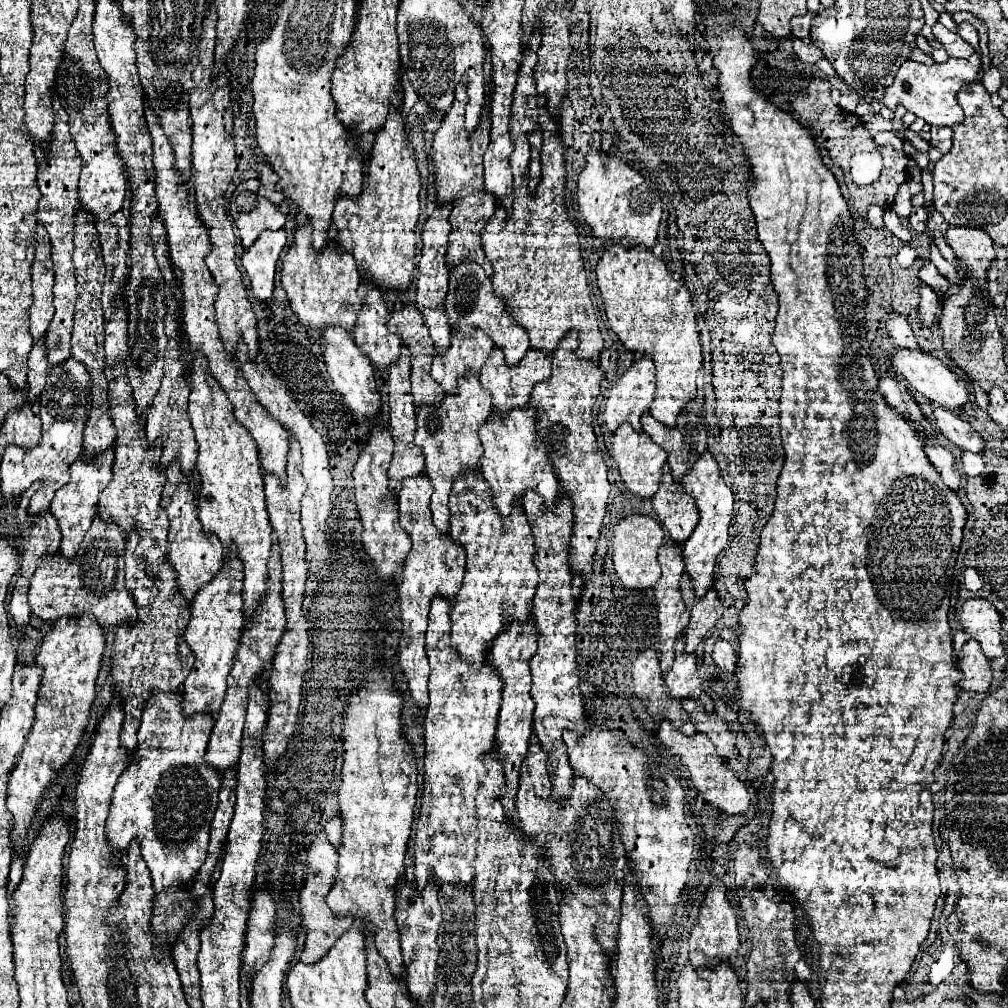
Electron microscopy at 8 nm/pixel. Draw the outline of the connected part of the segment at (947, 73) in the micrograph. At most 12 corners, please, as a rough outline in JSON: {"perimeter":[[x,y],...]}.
{"perimeter":[[971,24],[956,32],[975,54],[943,64],[905,60],[889,86],[931,126],[961,122],[961,86],[981,72],[979,36]]}

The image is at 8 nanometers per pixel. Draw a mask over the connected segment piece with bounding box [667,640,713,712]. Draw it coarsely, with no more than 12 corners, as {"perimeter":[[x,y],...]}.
{"perimeter":[[677,640],[677,658],[667,672],[673,698],[693,698],[713,712],[701,688],[695,654]]}

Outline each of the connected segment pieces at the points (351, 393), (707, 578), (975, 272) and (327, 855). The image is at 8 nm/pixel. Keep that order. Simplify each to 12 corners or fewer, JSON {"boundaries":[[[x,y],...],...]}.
{"boundaries":[[[341,328],[323,352],[335,390],[353,416],[375,420],[381,396],[369,358]],[[701,454],[681,480],[699,524],[683,544],[685,572],[701,598],[723,550],[731,488]],[[949,226],[945,238],[969,274],[985,280],[993,240],[977,228]],[[319,832],[307,852],[301,960],[319,962],[353,918],[335,918],[325,898],[337,850]]]}

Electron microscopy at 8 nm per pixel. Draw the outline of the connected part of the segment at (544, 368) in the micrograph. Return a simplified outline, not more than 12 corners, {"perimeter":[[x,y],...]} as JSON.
{"perimeter":[[493,348],[479,380],[493,412],[525,408],[537,382],[551,376],[551,360],[529,350],[507,366]]}

